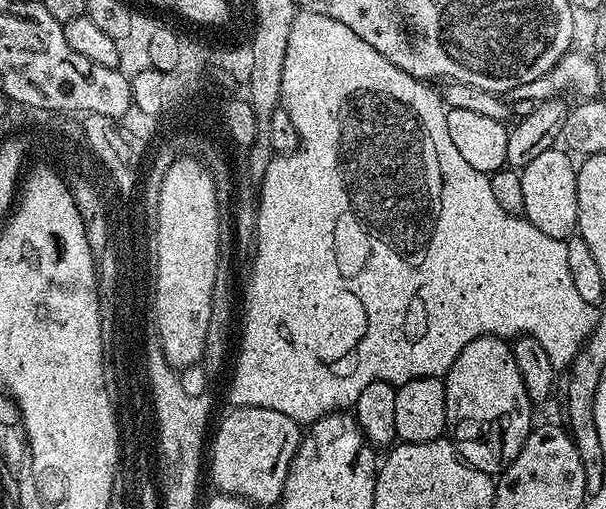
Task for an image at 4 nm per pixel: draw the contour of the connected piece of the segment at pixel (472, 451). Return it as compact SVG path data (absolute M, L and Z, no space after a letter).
M481 335L455 357L451 369L443 376L447 397L448 438L457 446L465 462L475 469L497 477L519 457L525 438L534 426L535 405L527 397L519 365L515 365L513 348L504 338Z

